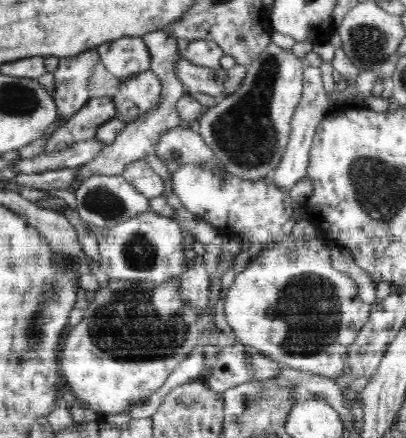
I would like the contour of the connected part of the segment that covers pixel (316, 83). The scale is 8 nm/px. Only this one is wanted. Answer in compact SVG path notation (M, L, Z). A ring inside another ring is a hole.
M306 65L303 70L303 89L300 102L295 108L292 120L291 120L291 137L288 146L282 156L282 160L276 170L273 170L273 180L281 191L290 192L291 188L295 186L298 181L304 180L307 176L310 146L312 146L312 140L314 134L322 118L327 116L332 105L330 104L327 90L323 84L322 71L318 67L312 67Z

